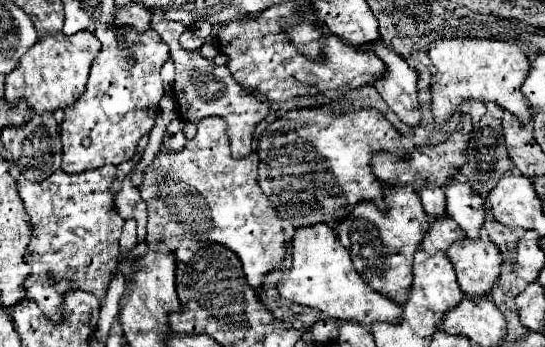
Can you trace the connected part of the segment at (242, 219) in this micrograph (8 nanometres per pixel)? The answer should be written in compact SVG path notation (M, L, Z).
M204 117L198 123L198 133L194 139L188 139L184 149L170 153L160 149L154 161L144 169L142 185L138 193L148 209L148 233L146 241L164 241L170 251L176 251L182 239L198 239L198 241L214 241L232 249L240 261L248 285L260 289L264 283L264 275L270 269L278 269L280 261L286 255L286 237L282 231L282 219L276 209L272 209L268 197L262 193L258 179L258 155L248 155L246 159L234 159L228 147L226 121L222 117Z

